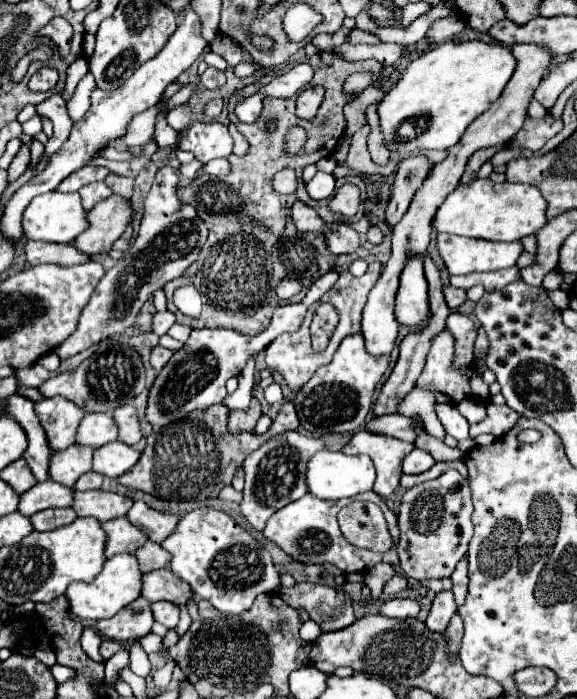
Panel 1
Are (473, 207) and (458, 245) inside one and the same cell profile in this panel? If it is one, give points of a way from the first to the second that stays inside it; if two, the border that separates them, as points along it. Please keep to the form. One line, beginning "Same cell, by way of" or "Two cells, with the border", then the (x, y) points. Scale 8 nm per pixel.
Two cells, with the border (439, 233), (454, 234), (457, 236), (468, 236), (471, 238), (488, 240), (493, 242), (521, 241)

